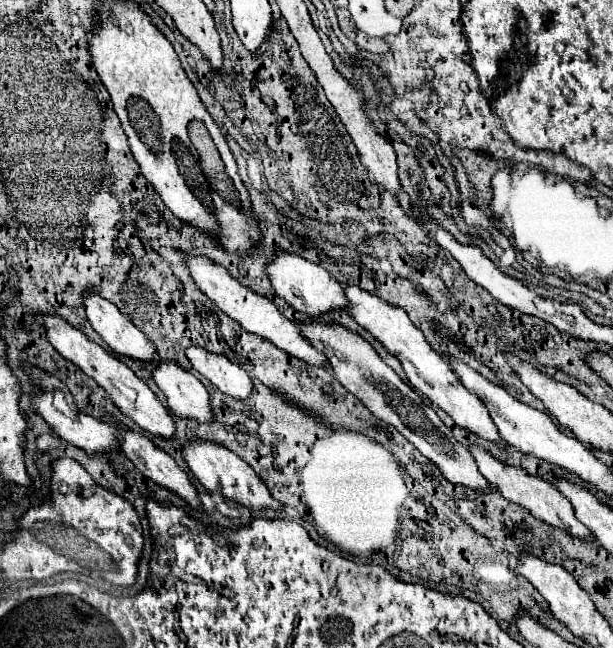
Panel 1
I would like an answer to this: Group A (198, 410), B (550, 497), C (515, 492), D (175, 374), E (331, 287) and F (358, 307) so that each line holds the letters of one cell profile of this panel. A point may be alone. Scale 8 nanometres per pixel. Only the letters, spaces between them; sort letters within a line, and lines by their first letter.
A D
B C
E
F

